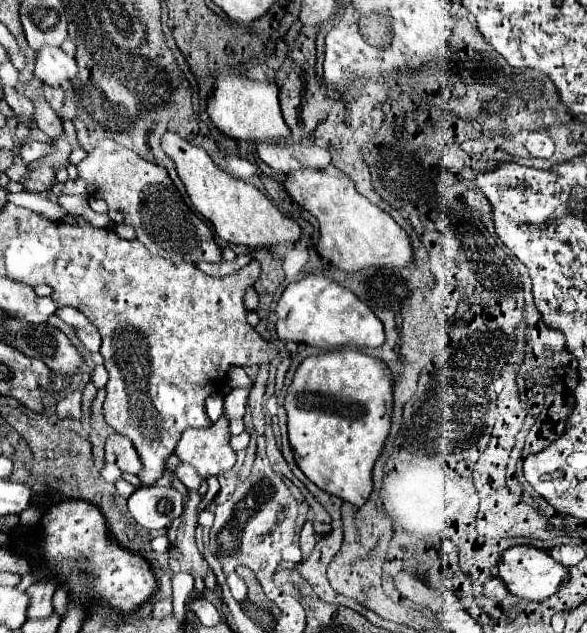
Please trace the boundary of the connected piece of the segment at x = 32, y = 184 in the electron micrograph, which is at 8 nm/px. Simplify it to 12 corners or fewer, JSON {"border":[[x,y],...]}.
{"border":[[39,166],[23,186],[31,192],[51,190],[55,170]]}

